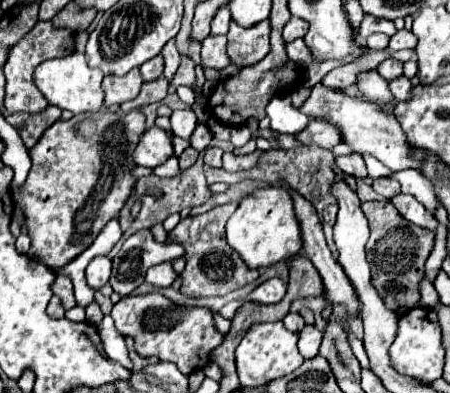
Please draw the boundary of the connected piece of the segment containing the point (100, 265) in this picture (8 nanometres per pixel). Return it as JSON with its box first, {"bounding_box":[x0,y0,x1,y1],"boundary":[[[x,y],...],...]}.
{"bounding_box":[87,257,111,289],"boundary":[[[95,257],[87,267],[87,285],[91,289],[101,289],[111,277],[111,259]]]}

